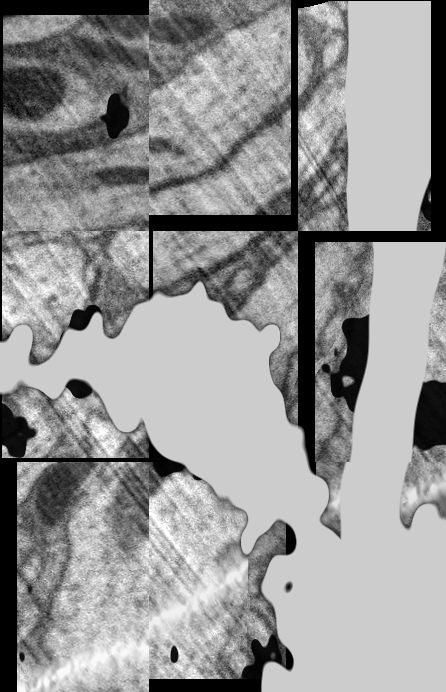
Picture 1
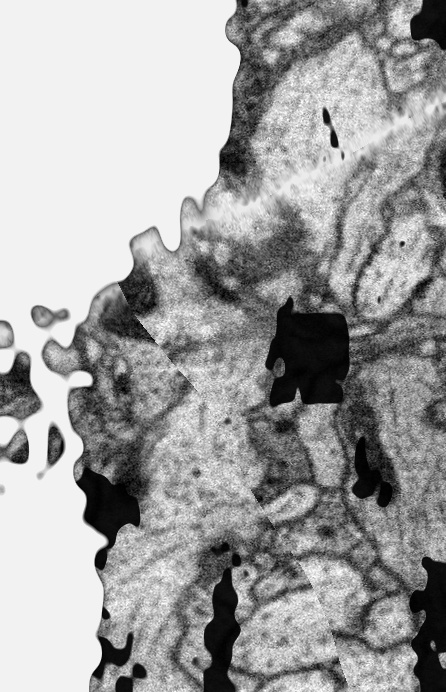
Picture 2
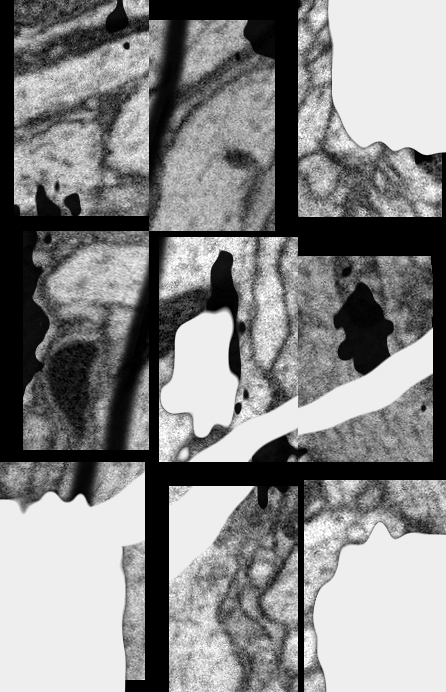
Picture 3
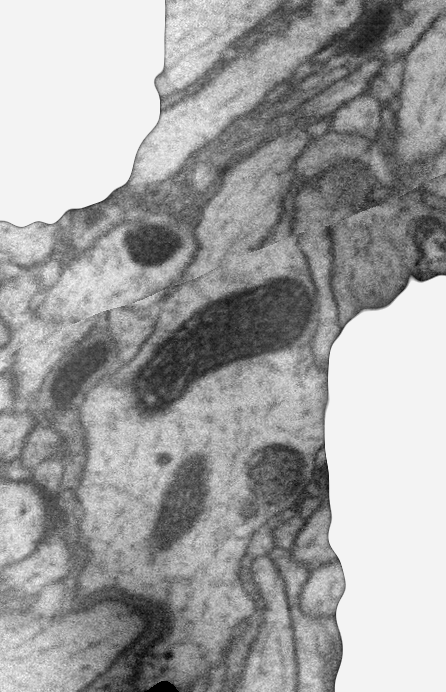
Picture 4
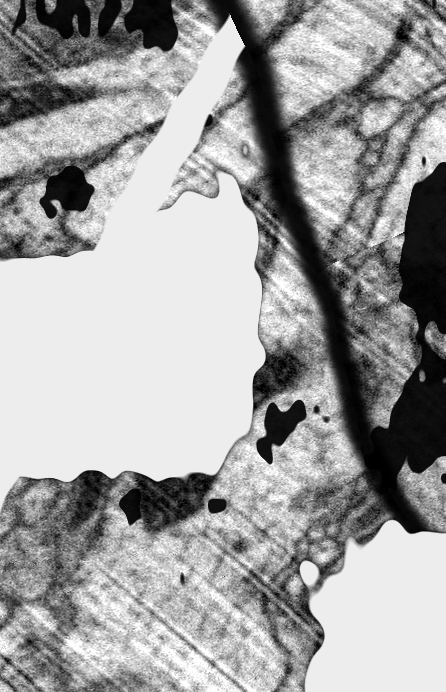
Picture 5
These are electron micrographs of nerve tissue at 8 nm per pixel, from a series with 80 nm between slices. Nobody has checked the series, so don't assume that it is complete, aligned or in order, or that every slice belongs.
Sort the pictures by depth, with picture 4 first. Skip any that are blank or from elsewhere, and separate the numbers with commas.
4, 1, 3, 5, 2

